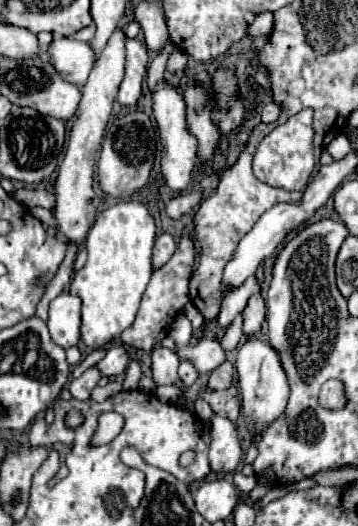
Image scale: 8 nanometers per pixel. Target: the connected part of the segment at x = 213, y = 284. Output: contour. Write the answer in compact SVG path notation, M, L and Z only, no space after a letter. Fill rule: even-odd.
M250 137L237 163L223 171L217 191L199 205L199 209L193 217L195 241L199 245L199 259L197 259L197 267L193 271L195 275L189 283L189 295L191 295L193 305L207 319L215 319L219 313L217 297L219 297L223 267L225 267L227 259L231 257L231 251L235 251L239 239L255 225L257 217L263 215L267 209L271 209L275 203L297 203L301 197L299 193L291 193L291 191L285 191L279 187L271 187L271 185L255 179L255 175L251 171L252 151L250 146L253 144L251 143L252 140L257 141L259 139L259 137ZM223 197L227 197L227 199L223 199Z

